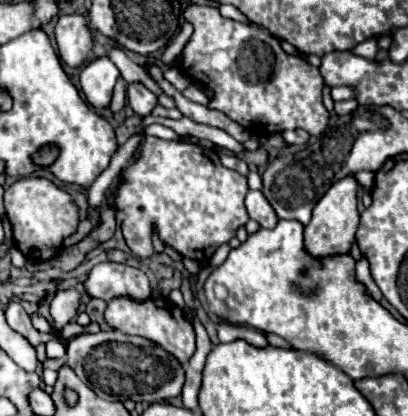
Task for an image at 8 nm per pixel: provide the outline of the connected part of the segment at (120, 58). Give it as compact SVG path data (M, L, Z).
M120 48L110 50L110 60L116 64L116 68L120 70L120 76L122 76L128 84L134 84L134 82L144 84L148 90L152 90L156 96L160 96L162 88L158 86L158 82L148 74L148 70L144 70L144 68L138 66L136 62L132 62L132 60L124 54L124 50L120 50Z

